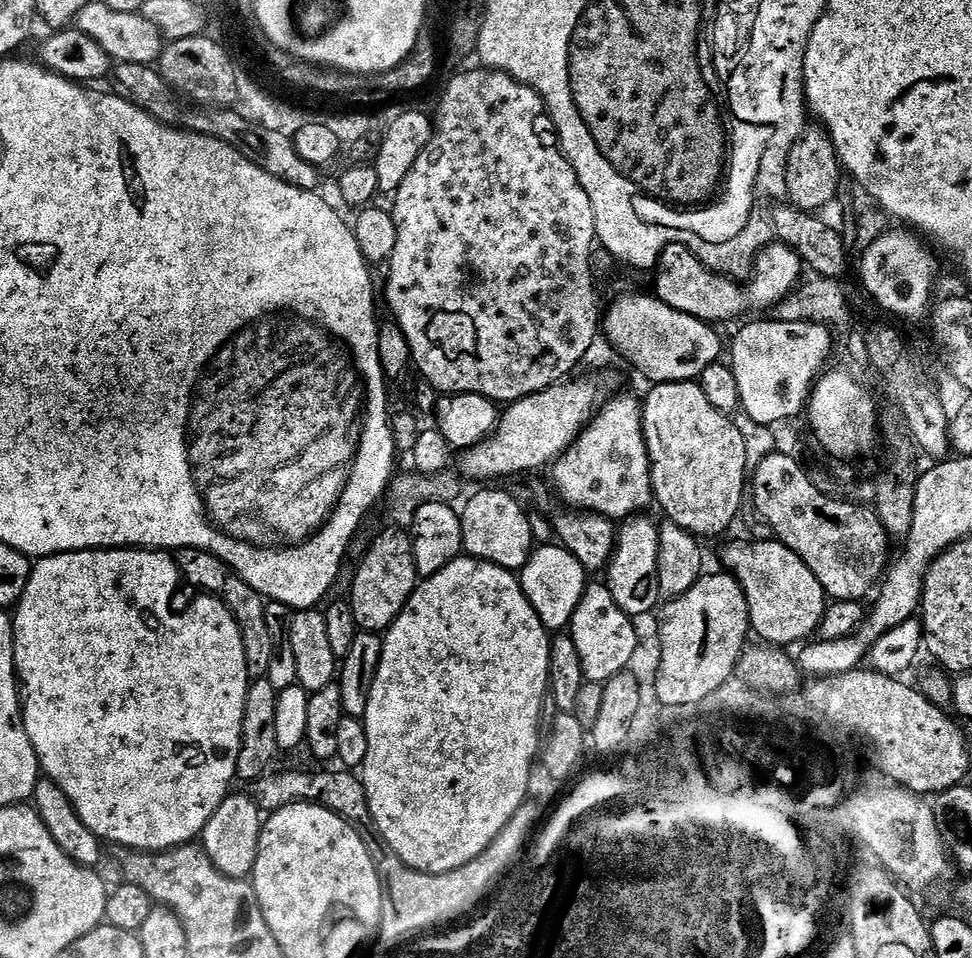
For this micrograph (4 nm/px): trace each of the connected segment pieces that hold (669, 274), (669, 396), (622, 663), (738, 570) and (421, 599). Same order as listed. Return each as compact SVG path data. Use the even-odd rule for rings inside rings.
M781 242L770 243L757 253L754 263L754 275L748 288L735 279L713 272L697 258L694 253L680 244L668 244L659 254L659 263L654 269L656 289L654 295L674 310L692 315L707 322L714 320L736 320L748 311L764 314L775 309L777 304L787 299L801 283L802 263L798 253L790 245Z
M670 381L667 384L653 383L648 389L648 397L643 397L642 407L644 410L644 441L648 447L648 457L653 460L652 465L652 495L655 503L660 504L660 508L665 512L667 519L682 528L684 531L692 533L697 538L703 536L720 536L732 523L736 520L736 515L740 512L740 503L743 502L744 496L746 500L746 481L749 479L750 471L746 462L746 447L739 434L733 417L726 412L714 410L714 406L710 406L710 398L706 398L706 394L701 390L699 383L688 381Z
M589 583L578 602L578 610L574 610L570 625L570 635L577 647L578 657L584 671L584 679L589 685L602 686L614 674L625 671L641 645L636 635L633 617L627 616L614 602L614 594L610 594L607 583Z
M768 538L768 540L756 540L753 544L732 544L722 552L722 564L740 583L749 606L751 631L755 635L757 632L761 636L759 639L765 645L791 646L790 644L796 643L799 645L811 637L808 636L811 632L813 635L819 629L826 607L824 590L802 558L780 541Z
M452 560L445 568L438 570L438 574L417 583L416 591L412 593L402 614L398 614L396 621L383 633L382 658L374 674L370 698L366 702L366 714L362 717L367 743L362 779L372 820L388 843L388 849L402 858L406 866L419 872L446 874L466 866L466 862L478 858L478 854L488 849L506 822L514 818L518 806L529 799L528 783L532 780L532 763L537 763L542 748L539 715L542 712L542 700L550 692L550 632L538 618L534 606L530 606L517 573L484 560Z

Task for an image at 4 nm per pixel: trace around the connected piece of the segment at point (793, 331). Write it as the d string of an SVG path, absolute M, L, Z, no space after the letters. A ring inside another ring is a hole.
M760 318L746 325L734 338L729 361L736 369L741 409L752 420L770 427L772 422L795 419L803 413L811 391L832 352L833 331L810 321Z

